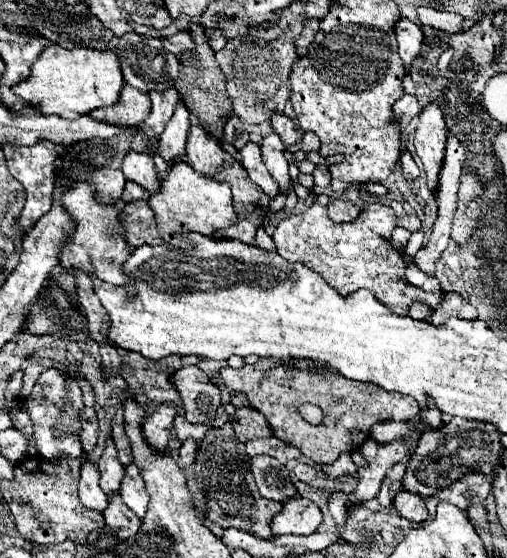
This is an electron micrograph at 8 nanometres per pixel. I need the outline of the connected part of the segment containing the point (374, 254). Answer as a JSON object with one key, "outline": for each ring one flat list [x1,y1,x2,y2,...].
{"outline":[[322,196,310,208,291,214,278,224,274,242,282,257,290,262,306,264,310,270,320,274,338,294,342,294,342,298,360,288,368,288,380,302,384,302,388,308,392,308,392,312,400,316,406,316,414,302,426,304,430,310,438,310,444,292,426,294,424,290,412,286,406,280,404,270,408,268,408,264,414,264,414,258,408,258,406,250,396,248,390,242,392,230,398,226,410,232,420,230,422,222,418,216,398,218,394,210,382,202,364,202,354,226,338,226,328,218,326,204,328,196]]}

